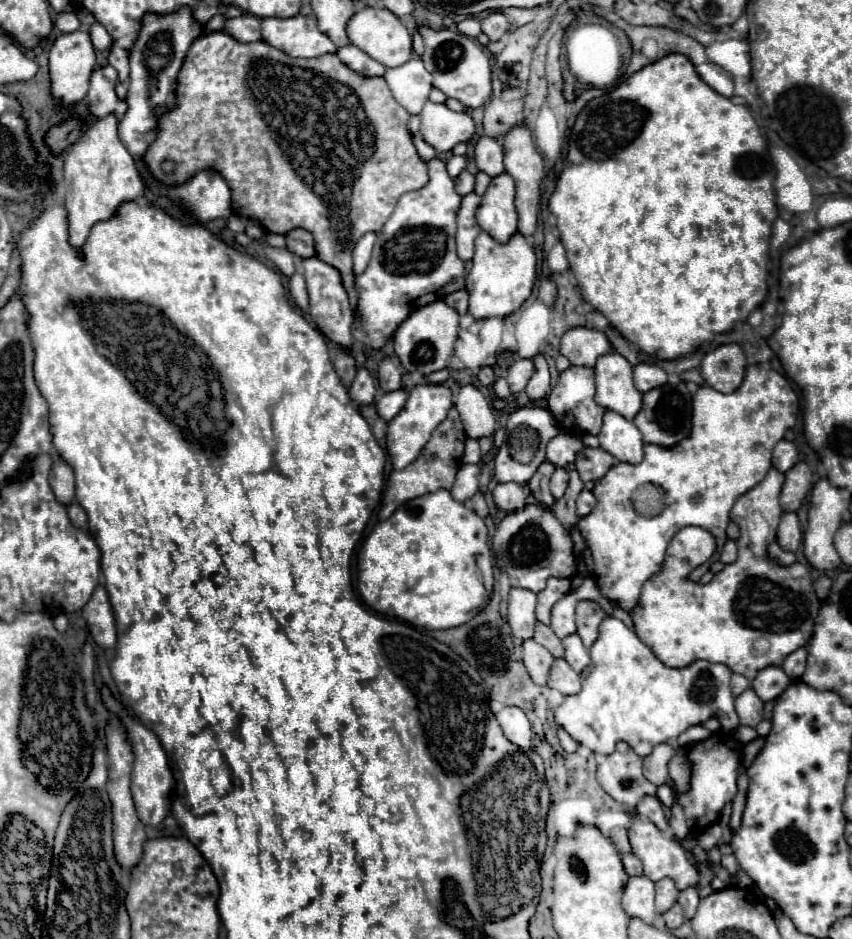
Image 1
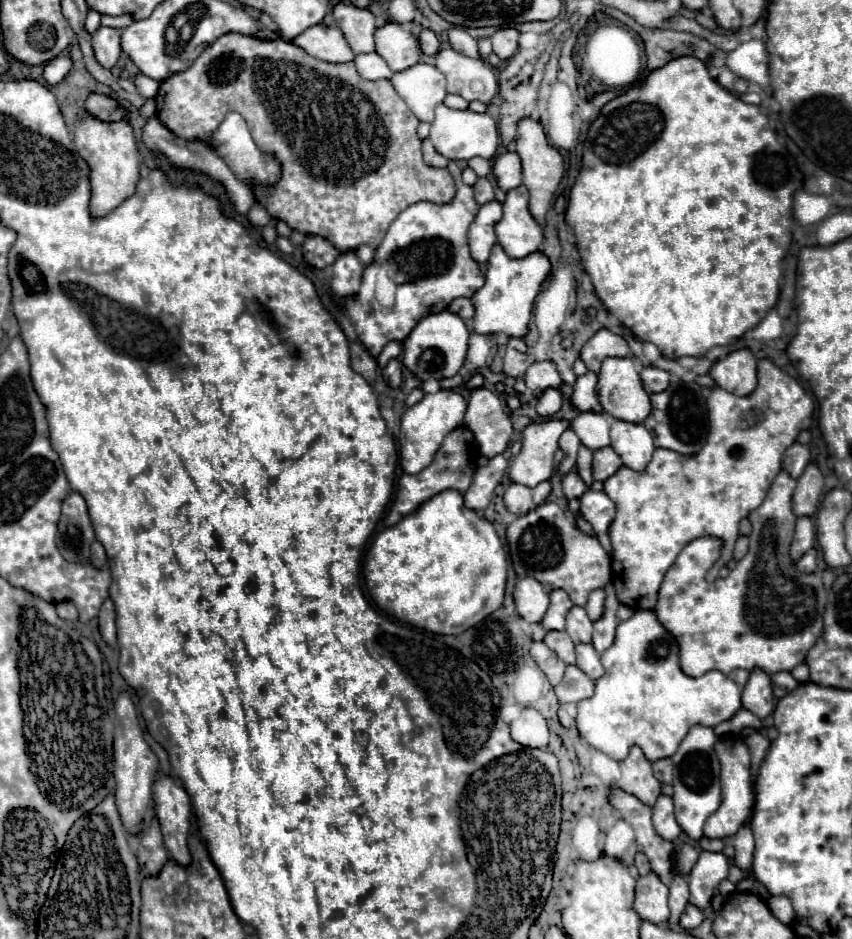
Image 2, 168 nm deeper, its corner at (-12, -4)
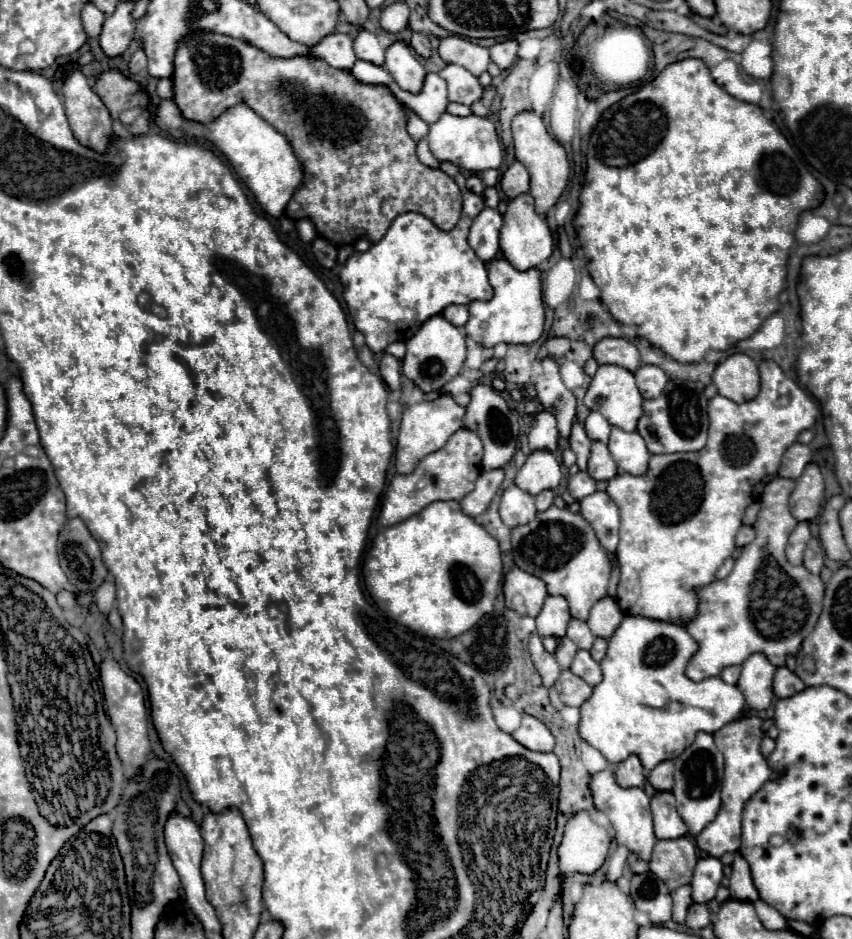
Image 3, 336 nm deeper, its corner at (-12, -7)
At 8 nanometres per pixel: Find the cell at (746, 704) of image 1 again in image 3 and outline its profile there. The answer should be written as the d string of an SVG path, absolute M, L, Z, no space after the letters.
M756 652L742 664L742 674L738 680L738 688L742 690L746 704L752 710L766 710L772 702L772 678L774 678L776 666L770 664L770 660Z

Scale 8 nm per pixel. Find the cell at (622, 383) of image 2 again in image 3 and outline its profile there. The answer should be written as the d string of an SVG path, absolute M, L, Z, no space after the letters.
M612 364L598 366L598 370L592 376L592 382L590 382L588 390L586 390L584 406L590 408L590 410L600 412L612 426L618 426L618 428L628 430L628 432L636 430L636 422L642 416L642 396L640 396L638 388L636 388L634 374L628 372L626 368L612 366Z

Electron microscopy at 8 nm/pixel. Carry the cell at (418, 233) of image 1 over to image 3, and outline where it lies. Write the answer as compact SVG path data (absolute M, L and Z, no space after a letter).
M440 162L440 170L446 172L448 176L452 176L452 180L462 190L464 208L462 208L462 218L454 230L450 230L450 232L438 230L422 214L406 212L406 214L400 214L392 222L390 230L386 232L386 236L382 240L374 242L366 252L354 252L340 266L340 282L344 286L346 306L350 310L356 330L360 330L364 334L366 344L372 352L384 352L384 348L396 340L406 342L408 338L412 338L418 332L418 328L420 328L420 324L424 324L424 320L440 314L450 304L470 304L474 300L490 300L492 298L492 286L488 282L488 272L484 268L484 262L474 254L474 250L468 244L470 224L484 210L484 200L482 200L482 196L470 192L464 186L466 178L460 174L460 170L454 164Z

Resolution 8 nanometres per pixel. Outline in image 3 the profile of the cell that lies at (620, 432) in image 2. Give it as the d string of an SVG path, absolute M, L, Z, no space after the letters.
M612 428L608 450L618 464L618 470L628 474L644 474L648 470L650 452L638 432L624 432L620 428Z

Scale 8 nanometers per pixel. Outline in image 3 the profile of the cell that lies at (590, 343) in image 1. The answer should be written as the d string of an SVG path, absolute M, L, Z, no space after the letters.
M604 338L594 348L594 358L598 364L616 364L630 372L642 366L638 348L626 338Z

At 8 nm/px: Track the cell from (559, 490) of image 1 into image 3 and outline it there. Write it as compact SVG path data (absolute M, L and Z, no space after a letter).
M578 472L578 474L570 476L568 490L576 500L582 500L584 496L590 496L596 492L596 480L592 480L588 476L588 472Z

